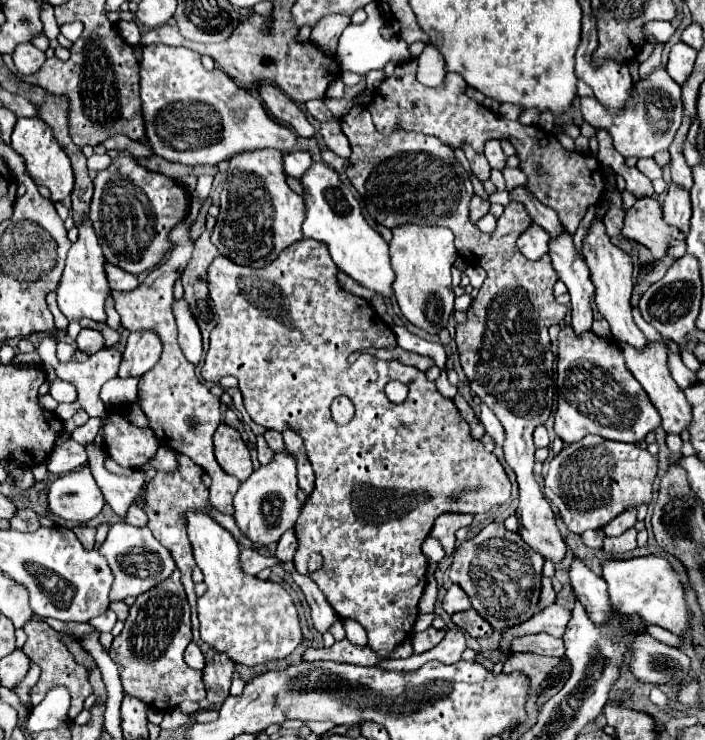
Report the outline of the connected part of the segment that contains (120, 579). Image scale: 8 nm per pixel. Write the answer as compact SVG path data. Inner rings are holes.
M127 522L111 526L107 540L101 544L99 552L101 552L101 556L107 558L107 564L115 578L111 584L111 592L109 592L111 602L125 600L127 596L139 596L139 594L151 590L153 586L157 586L161 580L167 580L175 570L173 556L149 532L149 528L135 528Z

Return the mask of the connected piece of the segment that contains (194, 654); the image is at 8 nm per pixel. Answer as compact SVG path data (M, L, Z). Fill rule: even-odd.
M191 642L187 646L187 650L185 650L185 662L187 662L187 666L191 666L195 670L203 670L205 668L205 658L203 658L203 654L201 654L201 650L199 650L199 646L195 642Z

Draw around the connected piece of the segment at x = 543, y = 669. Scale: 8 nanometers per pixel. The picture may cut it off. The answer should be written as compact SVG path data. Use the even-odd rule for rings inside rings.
M513 652L505 662L503 662L503 672L509 674L509 672L525 672L525 676L529 676L529 696L531 698L541 682L547 678L547 674L559 664L561 660L559 658L543 658L543 656L537 656L535 652Z

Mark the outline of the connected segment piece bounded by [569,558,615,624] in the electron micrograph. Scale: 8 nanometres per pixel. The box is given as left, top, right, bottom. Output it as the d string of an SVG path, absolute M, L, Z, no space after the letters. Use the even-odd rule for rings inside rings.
M579 558L573 560L569 568L569 576L571 576L571 586L577 598L581 600L581 604L585 606L585 612L595 624L603 624L615 616L615 612L609 606L605 580L593 574L583 560Z

